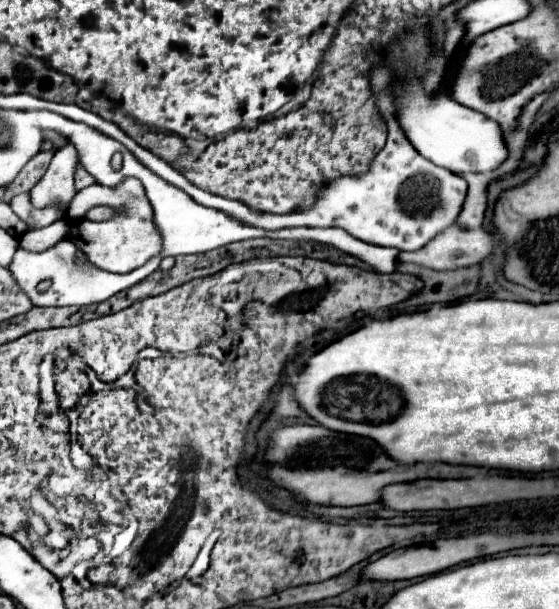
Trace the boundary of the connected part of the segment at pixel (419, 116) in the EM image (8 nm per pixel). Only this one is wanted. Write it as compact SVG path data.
M418 78L402 86L402 96L398 98L396 106L398 122L404 128L412 146L436 166L448 168L454 174L490 172L508 158L508 146L502 138L502 128L498 126L498 122L454 102L448 94L440 94L434 100L426 98L426 92L422 90Z

